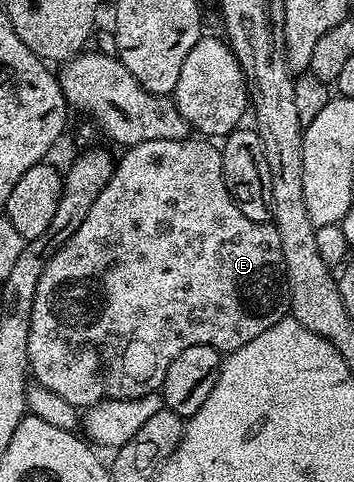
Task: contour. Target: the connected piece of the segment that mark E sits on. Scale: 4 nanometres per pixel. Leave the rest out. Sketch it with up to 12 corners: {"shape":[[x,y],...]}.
{"shape":[[221,148],[117,158],[42,268],[33,380],[158,393],[287,316]]}

